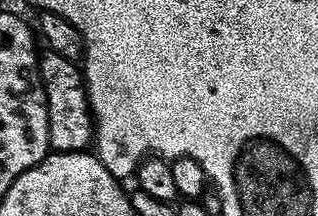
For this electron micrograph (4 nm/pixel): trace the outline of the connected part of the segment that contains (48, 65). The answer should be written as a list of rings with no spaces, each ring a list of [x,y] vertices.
[[[46,50],[38,57],[38,73],[46,95],[51,149],[55,153],[87,151],[94,138],[94,116],[90,113],[90,99],[86,93],[83,69],[75,61],[60,58],[60,54]]]

